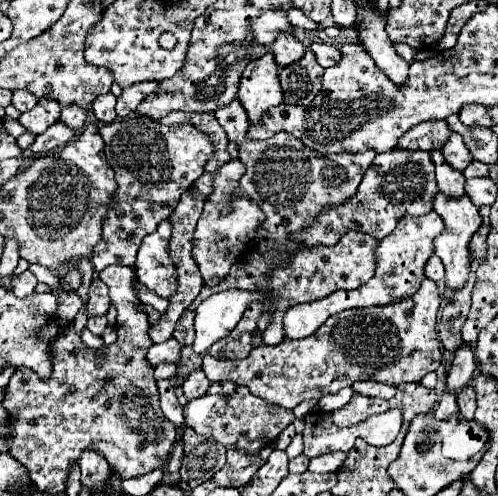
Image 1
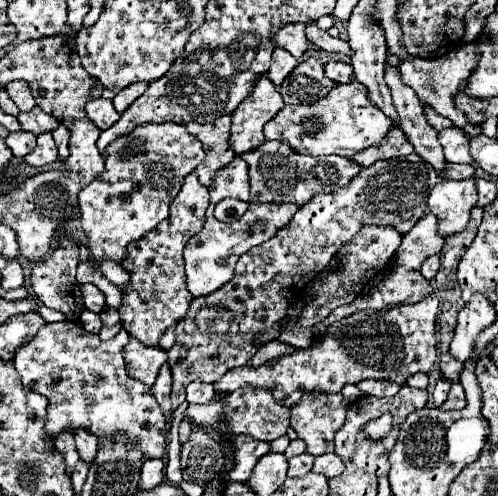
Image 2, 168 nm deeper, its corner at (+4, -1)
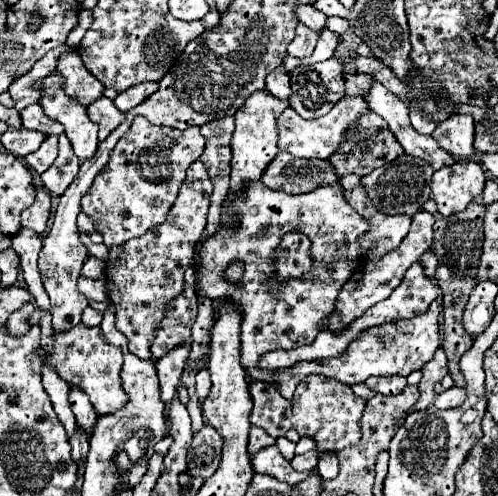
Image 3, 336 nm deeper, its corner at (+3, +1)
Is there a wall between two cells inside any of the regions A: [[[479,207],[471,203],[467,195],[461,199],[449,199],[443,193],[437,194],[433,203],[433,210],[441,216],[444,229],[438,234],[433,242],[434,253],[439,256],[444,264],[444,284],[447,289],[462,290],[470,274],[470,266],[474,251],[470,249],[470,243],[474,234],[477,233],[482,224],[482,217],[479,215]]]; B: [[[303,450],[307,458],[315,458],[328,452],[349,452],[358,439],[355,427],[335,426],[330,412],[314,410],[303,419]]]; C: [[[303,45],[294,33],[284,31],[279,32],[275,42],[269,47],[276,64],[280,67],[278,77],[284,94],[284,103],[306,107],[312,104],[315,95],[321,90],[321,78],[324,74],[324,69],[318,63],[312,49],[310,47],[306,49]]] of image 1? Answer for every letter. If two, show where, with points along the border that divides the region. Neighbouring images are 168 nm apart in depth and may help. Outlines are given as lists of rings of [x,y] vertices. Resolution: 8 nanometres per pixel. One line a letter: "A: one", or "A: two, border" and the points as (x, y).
A: one
B: one
C: two, border (306, 49), (298, 59), (280, 68)

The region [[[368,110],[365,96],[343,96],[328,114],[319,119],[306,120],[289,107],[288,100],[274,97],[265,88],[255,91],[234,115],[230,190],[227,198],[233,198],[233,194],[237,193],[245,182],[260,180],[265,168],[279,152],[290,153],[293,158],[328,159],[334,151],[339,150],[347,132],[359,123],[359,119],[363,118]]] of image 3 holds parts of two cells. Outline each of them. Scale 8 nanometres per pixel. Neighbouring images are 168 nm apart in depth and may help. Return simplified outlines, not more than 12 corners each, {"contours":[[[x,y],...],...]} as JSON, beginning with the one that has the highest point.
{"contours":[[[264,88],[236,110],[230,190],[260,180],[279,153],[288,100]],[[343,96],[306,120],[287,107],[277,119],[278,150],[328,159],[368,110]]]}

